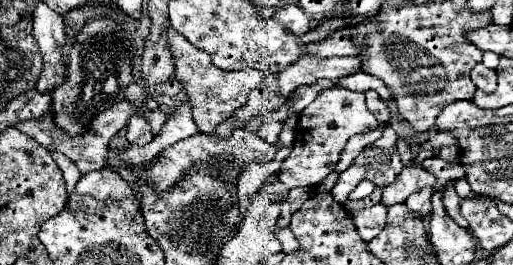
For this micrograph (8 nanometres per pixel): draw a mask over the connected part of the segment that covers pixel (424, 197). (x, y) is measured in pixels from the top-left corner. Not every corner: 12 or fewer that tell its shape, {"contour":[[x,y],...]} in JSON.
{"contour":[[423,188],[411,194],[405,206],[421,216],[419,208],[431,212],[433,188]]}

